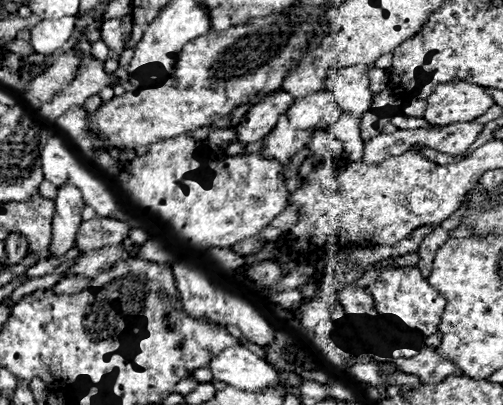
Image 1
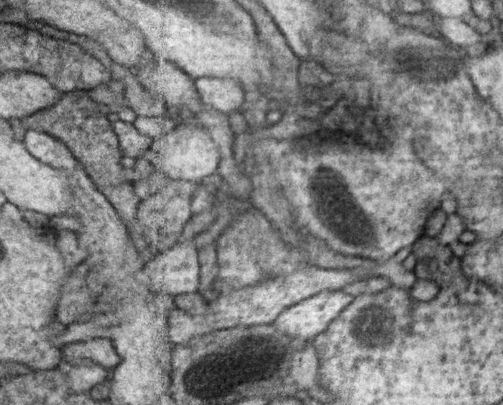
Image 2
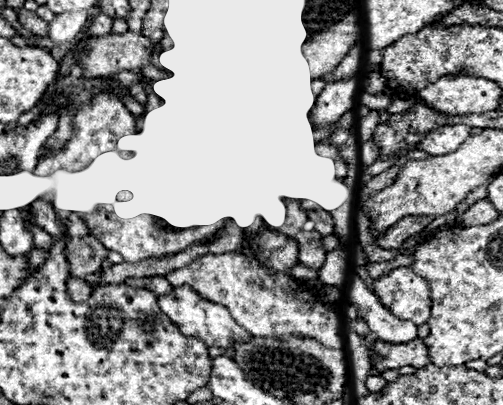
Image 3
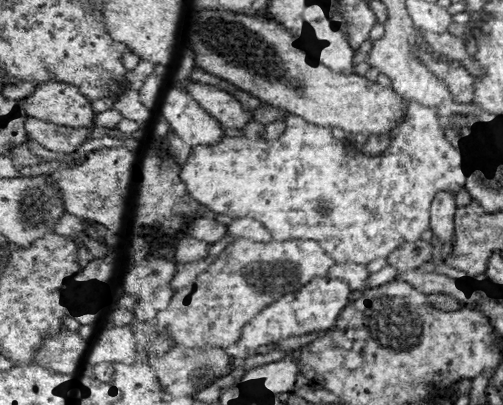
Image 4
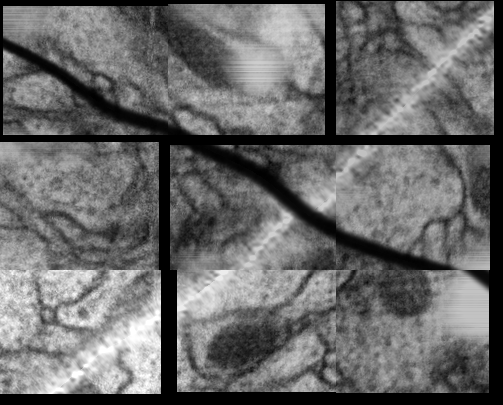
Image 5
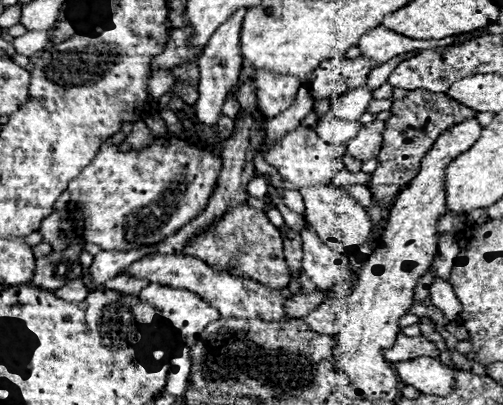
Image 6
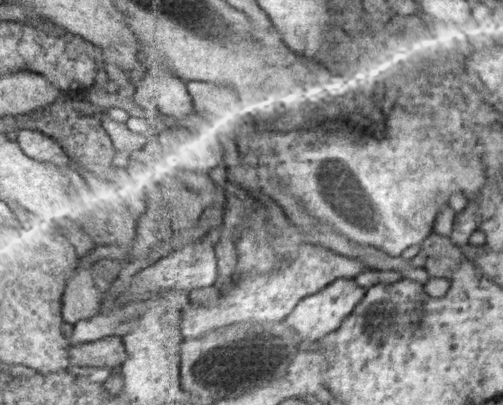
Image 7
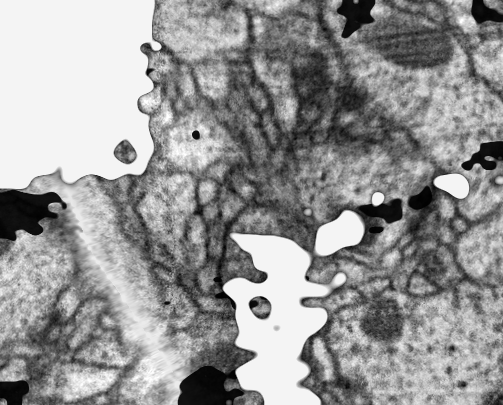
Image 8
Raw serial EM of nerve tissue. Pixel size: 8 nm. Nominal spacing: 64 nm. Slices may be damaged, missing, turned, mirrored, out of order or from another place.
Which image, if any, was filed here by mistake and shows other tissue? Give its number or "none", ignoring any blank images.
none

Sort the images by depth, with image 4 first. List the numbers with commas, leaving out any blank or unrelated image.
4, 1, 5, 3, 7, 2, 6, 8

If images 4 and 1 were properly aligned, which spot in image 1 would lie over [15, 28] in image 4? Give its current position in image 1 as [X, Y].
[492, 31]

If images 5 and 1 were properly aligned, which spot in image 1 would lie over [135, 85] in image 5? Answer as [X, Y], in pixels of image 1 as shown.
[351, 63]

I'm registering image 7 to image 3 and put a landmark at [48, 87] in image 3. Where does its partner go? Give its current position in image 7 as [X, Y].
[472, 85]

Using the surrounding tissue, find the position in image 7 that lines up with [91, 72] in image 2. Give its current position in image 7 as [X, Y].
[85, 72]

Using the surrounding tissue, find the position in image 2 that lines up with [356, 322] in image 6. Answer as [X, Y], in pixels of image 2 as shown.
[147, 327]

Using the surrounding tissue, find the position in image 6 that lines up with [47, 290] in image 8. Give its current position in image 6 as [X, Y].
[473, 299]

